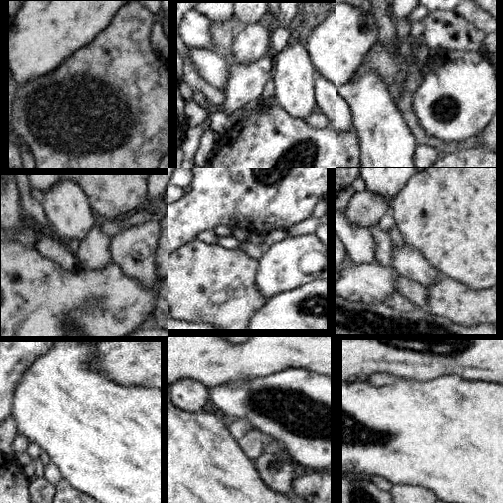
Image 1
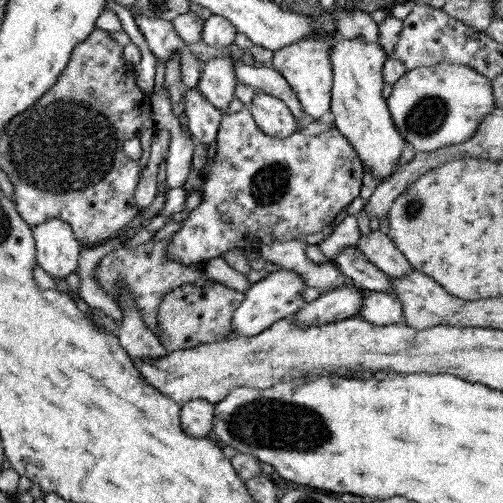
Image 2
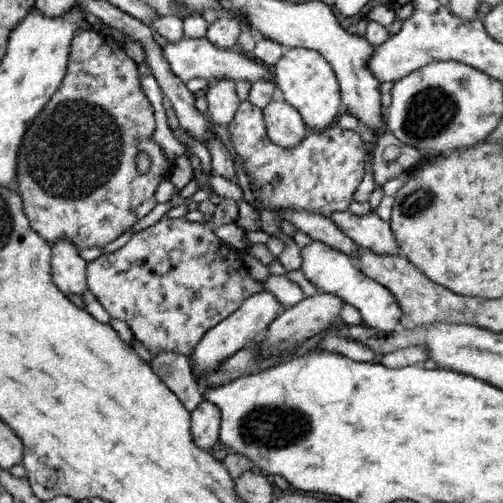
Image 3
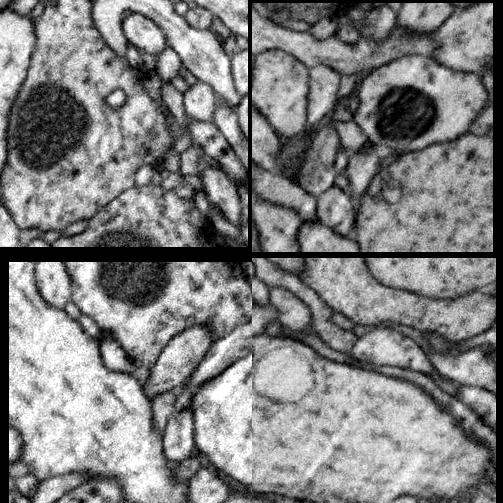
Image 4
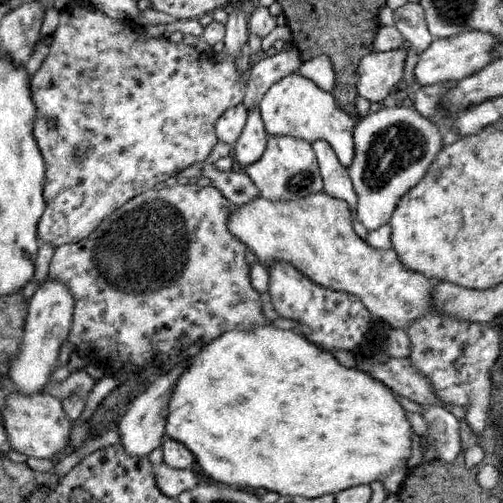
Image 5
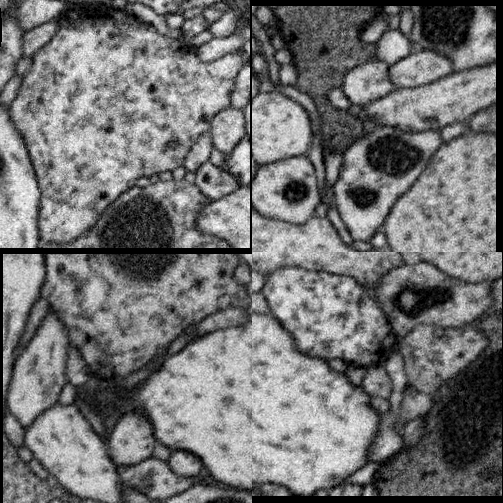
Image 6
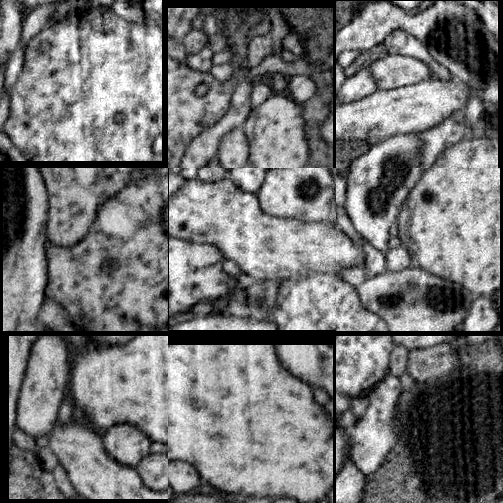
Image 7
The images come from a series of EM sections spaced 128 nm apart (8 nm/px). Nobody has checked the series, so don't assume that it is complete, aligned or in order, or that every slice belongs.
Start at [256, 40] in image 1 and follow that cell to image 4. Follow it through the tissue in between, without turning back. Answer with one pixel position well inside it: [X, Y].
[200, 100]

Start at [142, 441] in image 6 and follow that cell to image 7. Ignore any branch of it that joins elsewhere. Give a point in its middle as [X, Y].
[126, 444]

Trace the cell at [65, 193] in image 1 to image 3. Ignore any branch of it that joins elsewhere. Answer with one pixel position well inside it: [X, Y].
[69, 270]

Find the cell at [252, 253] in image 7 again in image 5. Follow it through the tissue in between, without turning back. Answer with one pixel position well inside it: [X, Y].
[318, 237]

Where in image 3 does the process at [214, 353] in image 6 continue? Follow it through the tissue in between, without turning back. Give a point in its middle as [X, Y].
[369, 434]

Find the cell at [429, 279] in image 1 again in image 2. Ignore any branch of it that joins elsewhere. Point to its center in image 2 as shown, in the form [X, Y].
[381, 250]

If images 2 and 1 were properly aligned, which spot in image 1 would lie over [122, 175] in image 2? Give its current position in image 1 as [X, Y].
[141, 151]

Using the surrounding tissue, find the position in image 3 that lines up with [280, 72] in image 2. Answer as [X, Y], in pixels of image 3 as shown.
[288, 69]

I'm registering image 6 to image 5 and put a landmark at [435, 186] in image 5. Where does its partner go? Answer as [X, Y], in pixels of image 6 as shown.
[427, 190]

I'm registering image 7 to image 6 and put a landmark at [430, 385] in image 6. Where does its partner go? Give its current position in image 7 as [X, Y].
[434, 398]

